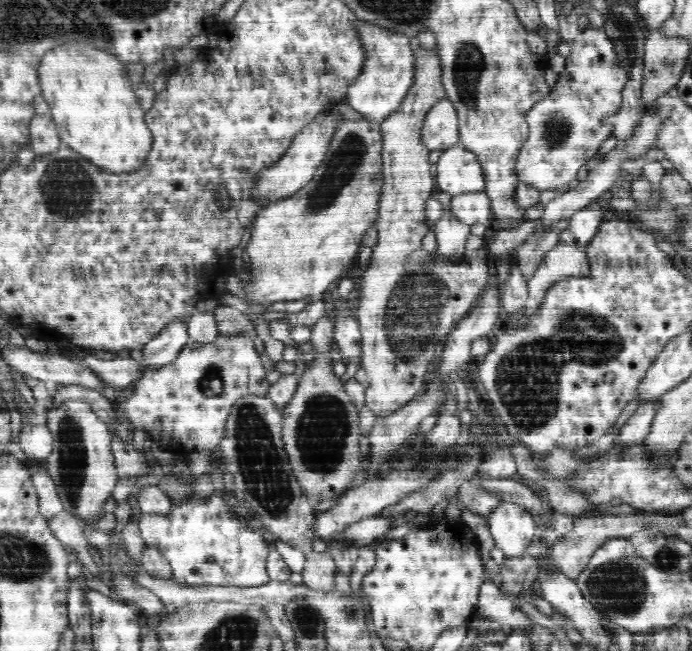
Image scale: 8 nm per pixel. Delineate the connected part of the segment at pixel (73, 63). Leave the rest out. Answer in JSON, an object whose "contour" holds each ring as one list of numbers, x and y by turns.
{"contour":[[70,44,70,48,53,50,54,52,45,52,41,60,39,79,42,96,49,104,54,124,59,128,62,145,90,158,92,164,112,175,140,171,149,159,154,136,146,125,145,110,140,106,128,79,126,64,121,63,116,55,96,47,88,47,86,44]]}

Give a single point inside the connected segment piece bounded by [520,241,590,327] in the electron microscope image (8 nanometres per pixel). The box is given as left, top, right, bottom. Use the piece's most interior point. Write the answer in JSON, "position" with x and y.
{"position":[564,260]}

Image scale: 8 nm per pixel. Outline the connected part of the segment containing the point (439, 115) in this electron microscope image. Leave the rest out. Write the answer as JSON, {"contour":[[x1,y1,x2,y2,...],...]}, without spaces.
{"contour":[[447,97,438,100,423,120,421,130,423,146,428,151,446,151,459,145,459,120,457,109]]}

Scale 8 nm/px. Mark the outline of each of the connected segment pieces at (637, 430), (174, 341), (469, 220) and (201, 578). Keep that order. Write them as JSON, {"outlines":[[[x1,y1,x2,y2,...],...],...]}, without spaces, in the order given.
{"outlines":[[[659,398,642,404,634,415,631,416,618,432,618,440,614,447,616,449,628,448,639,445,650,432,651,421,654,420,656,409,659,408]],[[183,317,170,320,166,324,166,328,160,330,141,350,144,358,141,366,150,368,151,365,152,367,160,367,170,364,188,341,187,322,183,321]],[[485,190,468,192,453,196,450,200,450,209,458,220,472,226,474,224,488,225,492,221,492,205]],[[215,492,208,500,192,497,190,500,172,503,170,512,166,514,143,513,139,518,139,530,146,546,158,549,168,560,172,567,172,580,183,587,253,587,269,581,266,560,270,552,262,534,256,533,246,521,238,520,220,493]]]}

